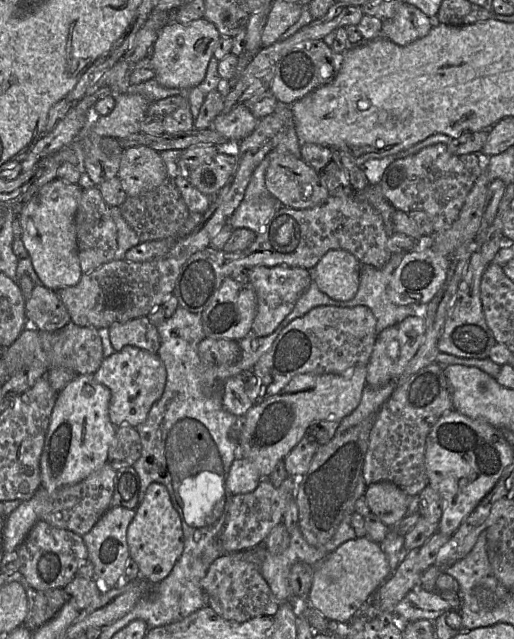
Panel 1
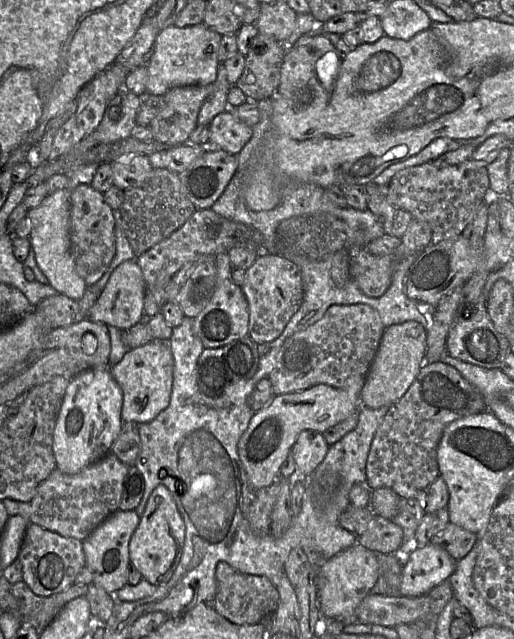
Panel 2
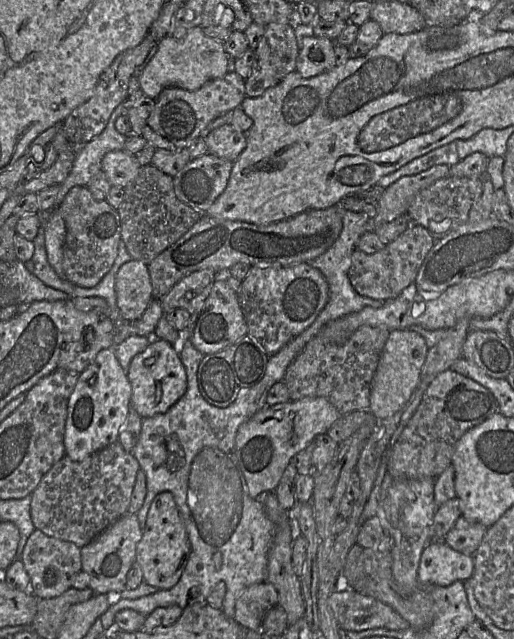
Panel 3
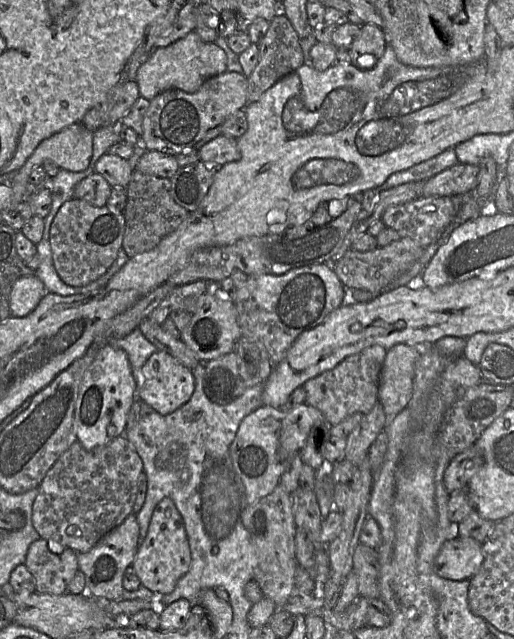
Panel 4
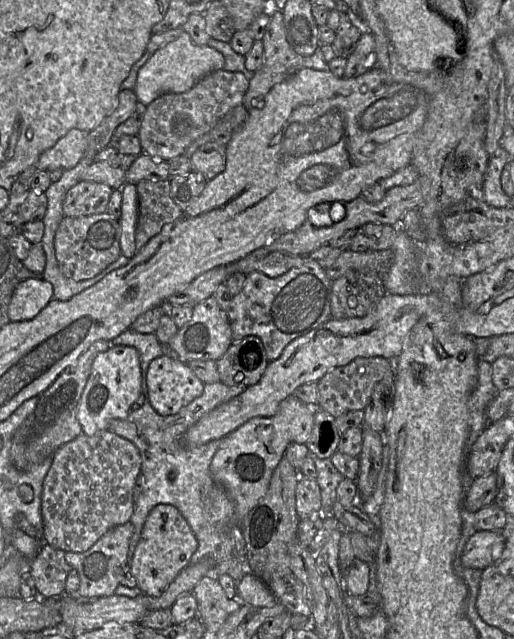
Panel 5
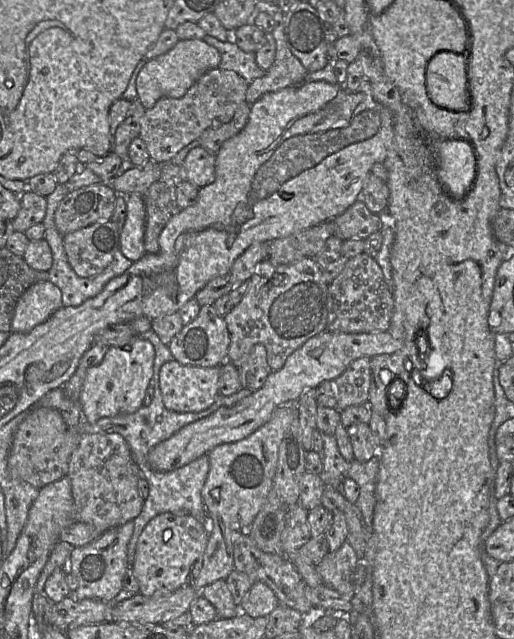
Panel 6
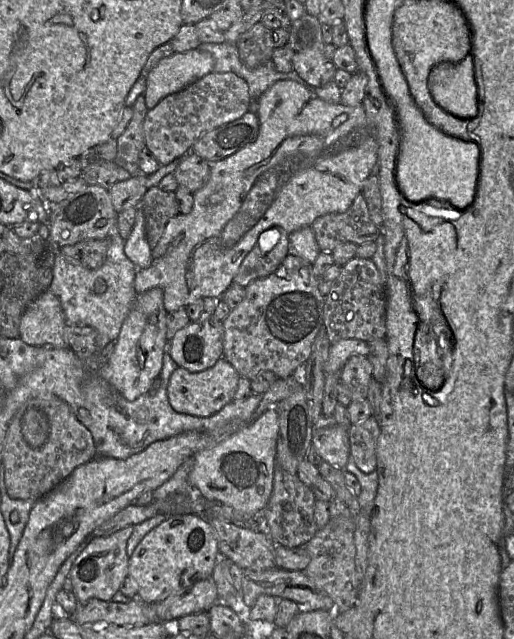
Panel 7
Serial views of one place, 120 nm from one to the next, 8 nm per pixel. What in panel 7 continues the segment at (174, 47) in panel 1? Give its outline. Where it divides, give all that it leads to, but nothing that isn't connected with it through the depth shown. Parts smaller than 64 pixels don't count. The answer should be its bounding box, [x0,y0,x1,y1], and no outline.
[146,49,214,109]

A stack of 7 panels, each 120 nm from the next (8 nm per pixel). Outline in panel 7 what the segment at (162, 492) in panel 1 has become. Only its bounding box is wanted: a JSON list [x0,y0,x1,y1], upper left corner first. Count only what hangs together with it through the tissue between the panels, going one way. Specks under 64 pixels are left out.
[129,514,220,604]

